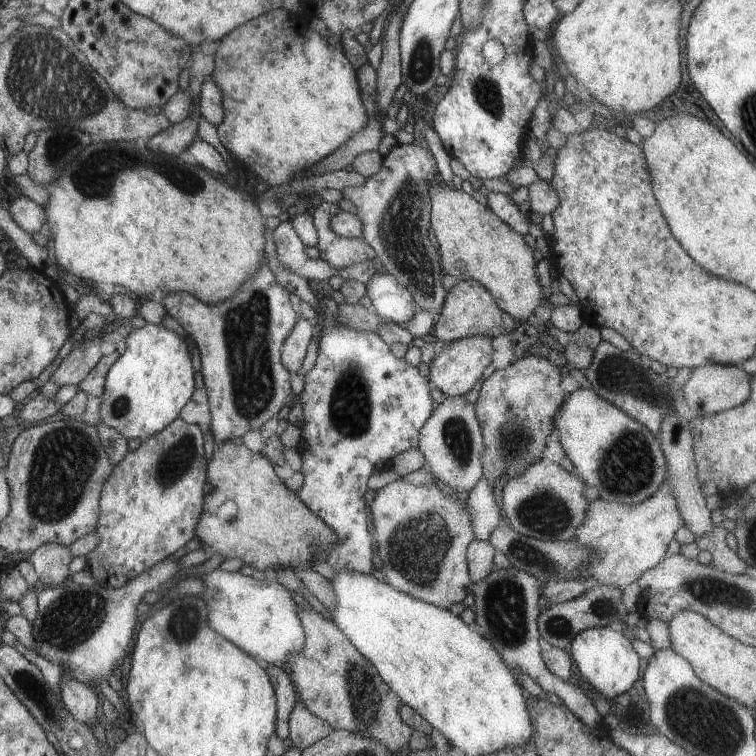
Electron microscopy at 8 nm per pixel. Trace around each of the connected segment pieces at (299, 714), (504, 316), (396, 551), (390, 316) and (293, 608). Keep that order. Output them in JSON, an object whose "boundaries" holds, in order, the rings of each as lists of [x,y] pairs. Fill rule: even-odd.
{"boundaries":[[[[300,700],[289,718],[289,738],[294,746],[304,750],[333,731],[329,722],[312,714]]],[[[472,279],[457,281],[452,286],[440,313],[436,317],[436,325],[434,326],[434,340],[438,345],[476,335],[494,339],[498,334],[512,332],[517,325],[515,318],[497,305],[492,293],[478,281]]],[[[399,478],[376,491],[370,512],[383,562],[381,572],[388,584],[408,596],[450,609],[471,591],[467,548],[475,538],[470,511],[436,486],[437,482],[431,487],[409,485]]],[[[378,270],[366,286],[366,296],[372,301],[374,310],[388,321],[401,325],[416,314],[418,304],[414,297],[390,273]]],[[[220,568],[200,578],[206,584],[206,589],[199,596],[205,600],[209,625],[250,656],[257,656],[270,665],[287,669],[289,657],[300,653],[306,640],[305,630],[299,617],[299,608],[292,600],[291,592],[278,582],[267,579],[256,580],[238,571],[222,571]]]]}

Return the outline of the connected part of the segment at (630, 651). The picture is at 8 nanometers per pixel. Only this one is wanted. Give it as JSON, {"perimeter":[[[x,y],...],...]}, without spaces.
{"perimeter":[[[594,627],[578,633],[571,642],[570,655],[588,684],[608,701],[630,690],[640,674],[639,656],[632,640],[611,627]]]}

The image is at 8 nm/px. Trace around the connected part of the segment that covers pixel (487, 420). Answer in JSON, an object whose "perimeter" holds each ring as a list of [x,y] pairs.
{"perimeter":[[[538,356],[520,357],[502,369],[496,369],[483,382],[478,400],[475,402],[475,413],[481,424],[483,434],[483,476],[488,481],[496,483],[502,476],[513,479],[531,464],[542,458],[546,439],[555,429],[554,417],[565,401],[566,394],[561,387],[563,370],[554,366],[546,358]]]}

